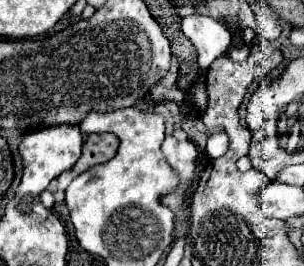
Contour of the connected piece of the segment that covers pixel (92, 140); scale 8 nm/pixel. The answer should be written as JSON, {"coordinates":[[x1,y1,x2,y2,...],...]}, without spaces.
{"coordinates":[[89,134,87,140,83,142,83,152,81,152,81,158,75,162,75,166,63,172,61,176,57,176,57,190,65,192,67,186,81,172,85,172,91,166,111,160,117,154,117,146,119,146,119,140,115,134]]}

